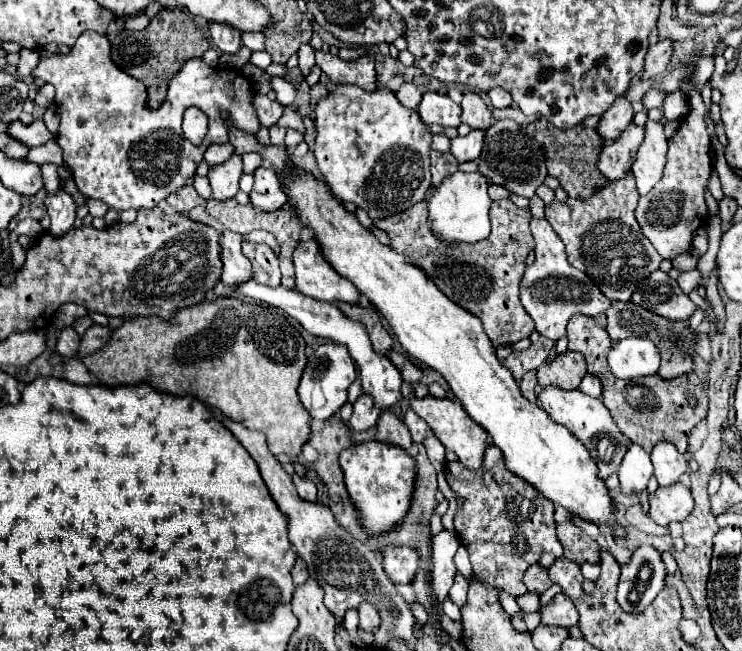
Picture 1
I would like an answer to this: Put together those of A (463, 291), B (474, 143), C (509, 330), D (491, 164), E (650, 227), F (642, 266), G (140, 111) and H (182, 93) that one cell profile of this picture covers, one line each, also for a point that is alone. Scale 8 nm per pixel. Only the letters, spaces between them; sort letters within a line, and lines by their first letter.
A C
B
D
E
F
G H

